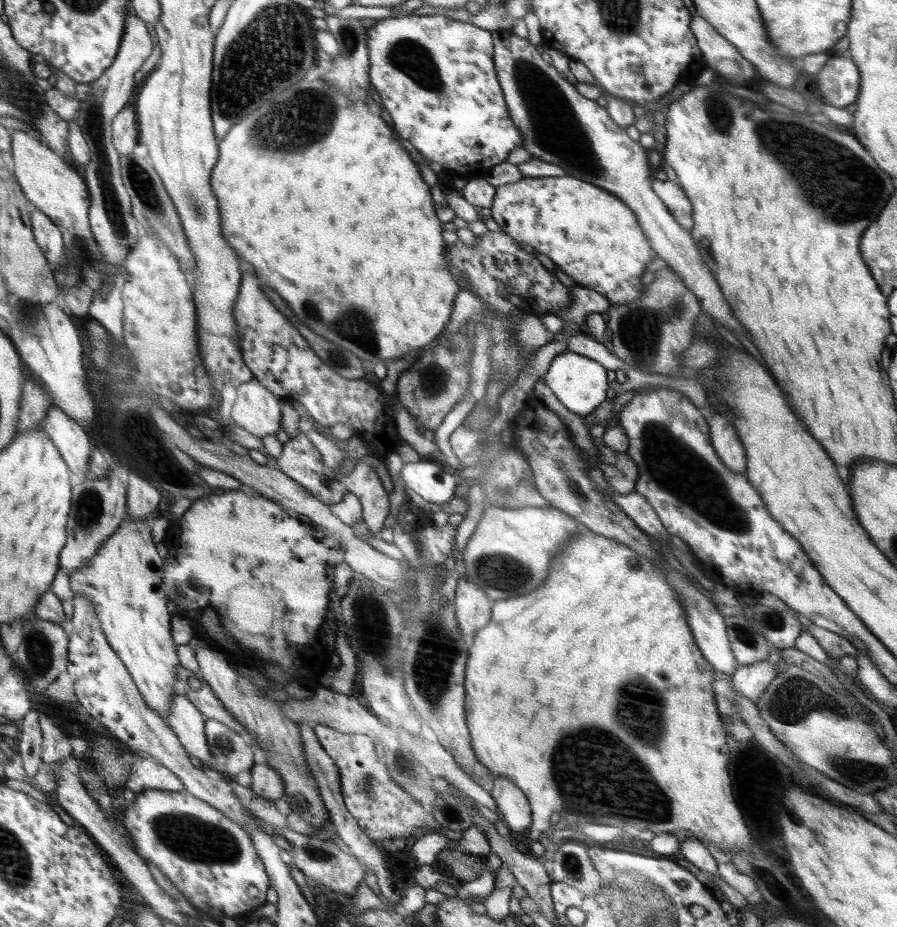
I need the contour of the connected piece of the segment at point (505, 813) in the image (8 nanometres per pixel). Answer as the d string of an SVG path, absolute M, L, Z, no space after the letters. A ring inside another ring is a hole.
M496 776L491 797L509 830L524 832L531 825L531 806L525 794L505 776Z

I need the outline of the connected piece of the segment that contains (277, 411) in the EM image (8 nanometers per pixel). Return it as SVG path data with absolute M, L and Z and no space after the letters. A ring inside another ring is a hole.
M256 378L237 388L237 399L231 410L236 426L260 439L268 435L276 437L281 416L280 398Z

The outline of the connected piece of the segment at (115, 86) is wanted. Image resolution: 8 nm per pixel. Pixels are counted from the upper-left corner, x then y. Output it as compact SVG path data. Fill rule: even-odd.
M133 12L126 15L124 36L121 38L120 52L116 60L106 69L98 81L90 84L91 90L81 107L75 114L76 124L82 129L85 141L89 146L89 163L80 169L82 177L87 183L89 194L92 196L92 206L89 210L91 228L97 242L104 253L105 262L109 268L115 264L122 264L128 253L139 241L139 231L142 226L131 213L131 198L121 179L120 155L113 145L113 118L128 104L134 90L134 74L152 52L152 35L146 29L145 23L136 17Z

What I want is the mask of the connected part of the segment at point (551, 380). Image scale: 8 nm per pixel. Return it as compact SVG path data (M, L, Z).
M566 350L552 359L543 380L570 412L585 416L606 400L606 391L610 388L606 372L607 369L594 359Z

